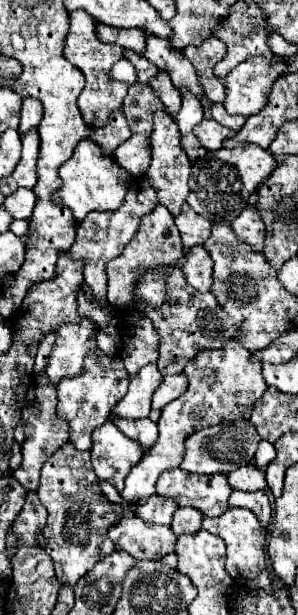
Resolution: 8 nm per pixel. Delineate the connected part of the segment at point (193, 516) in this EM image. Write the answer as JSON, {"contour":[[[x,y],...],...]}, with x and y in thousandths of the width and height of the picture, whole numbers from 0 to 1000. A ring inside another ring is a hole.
{"contour":[[[601,824],[581,837],[581,850],[574,850],[574,860],[581,867],[601,873],[614,867],[661,867],[674,860],[674,847],[681,847],[681,837],[648,828],[648,824]]]}

